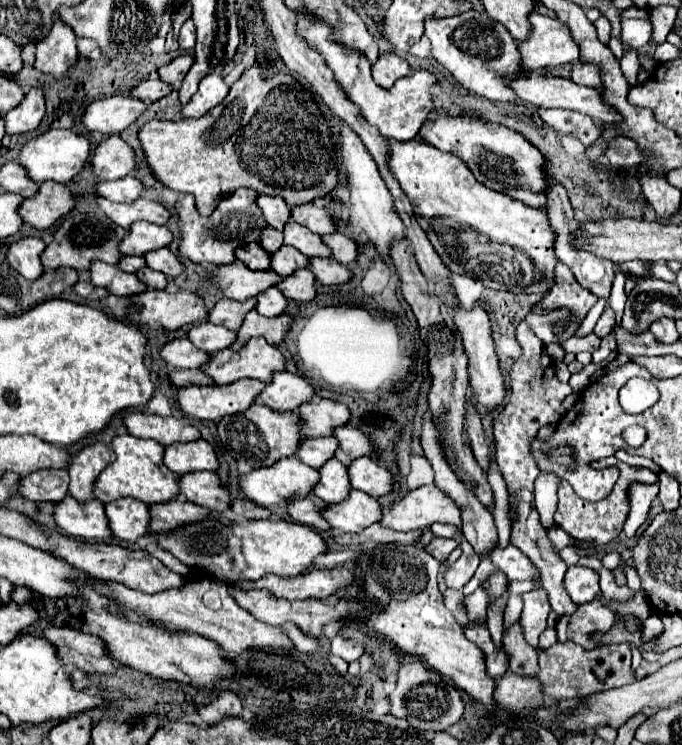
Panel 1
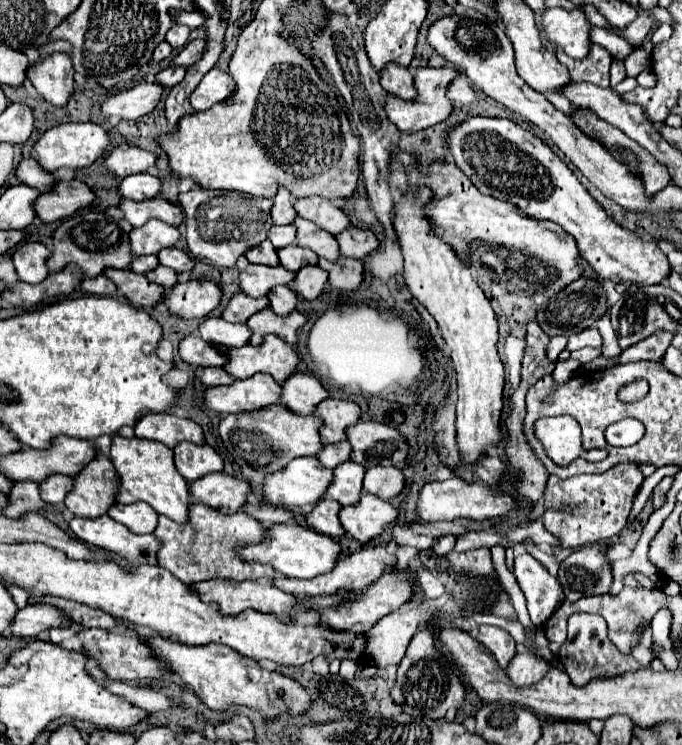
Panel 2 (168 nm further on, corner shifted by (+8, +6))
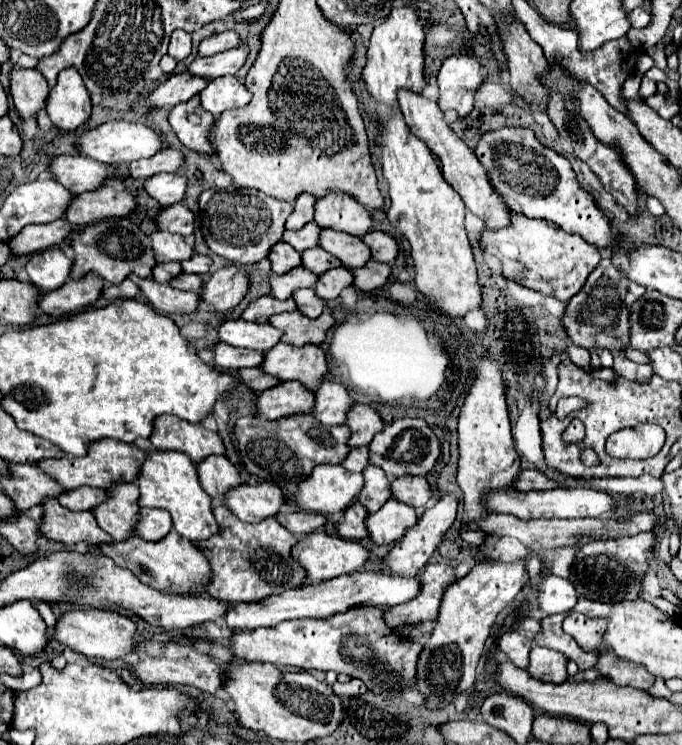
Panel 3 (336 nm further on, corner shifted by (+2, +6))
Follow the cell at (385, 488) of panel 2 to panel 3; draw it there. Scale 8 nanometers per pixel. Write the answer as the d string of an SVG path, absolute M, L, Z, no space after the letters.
M423 476L393 478L391 480L391 490L393 490L393 496L397 500L401 500L403 504L413 506L413 508L423 508L433 496L431 486Z

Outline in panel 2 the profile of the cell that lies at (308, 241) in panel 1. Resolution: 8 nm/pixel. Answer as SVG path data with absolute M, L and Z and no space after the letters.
M299 216L293 220L293 226L297 228L297 238L295 238L297 246L309 248L319 258L325 258L325 260L331 260L331 262L335 258L339 258L339 246L335 242L333 234L327 234L325 230L321 230L313 222L299 218Z

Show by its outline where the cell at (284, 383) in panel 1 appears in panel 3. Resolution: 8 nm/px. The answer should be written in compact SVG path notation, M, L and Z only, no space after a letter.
M325 380L317 390L317 404L313 416L319 418L319 422L323 422L325 426L339 426L345 424L351 406L353 400L345 386Z

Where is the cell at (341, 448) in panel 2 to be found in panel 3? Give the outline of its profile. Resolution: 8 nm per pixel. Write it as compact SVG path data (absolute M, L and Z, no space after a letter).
M353 448L343 466L351 472L363 472L365 466L369 466L369 448Z

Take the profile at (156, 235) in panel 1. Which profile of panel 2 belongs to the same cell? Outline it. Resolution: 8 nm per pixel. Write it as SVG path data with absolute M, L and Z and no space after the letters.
M151 218L147 224L133 228L129 234L131 240L131 254L157 254L161 248L175 246L179 240L179 232L175 226L169 226L161 220Z

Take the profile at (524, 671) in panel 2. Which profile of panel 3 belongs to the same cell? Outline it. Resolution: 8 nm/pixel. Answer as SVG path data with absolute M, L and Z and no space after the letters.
M535 644L529 658L531 658L531 664L527 672L533 678L543 682L553 682L553 684L561 684L567 680L567 656Z

